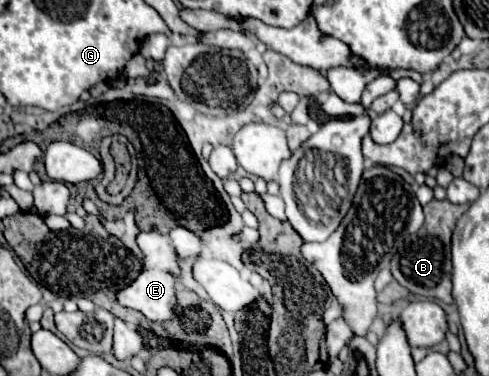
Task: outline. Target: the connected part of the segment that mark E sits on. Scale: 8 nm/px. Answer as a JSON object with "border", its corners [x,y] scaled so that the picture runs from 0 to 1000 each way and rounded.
{"border":[[[311,606],[307,617],[286,617],[278,628],[278,649],[290,676],[290,723],[270,755],[237,771],[237,798],[258,819],[290,830],[311,856],[344,856],[360,846],[360,814],[368,814],[360,793],[360,771],[368,750],[368,707],[356,654],[319,606]]]}

